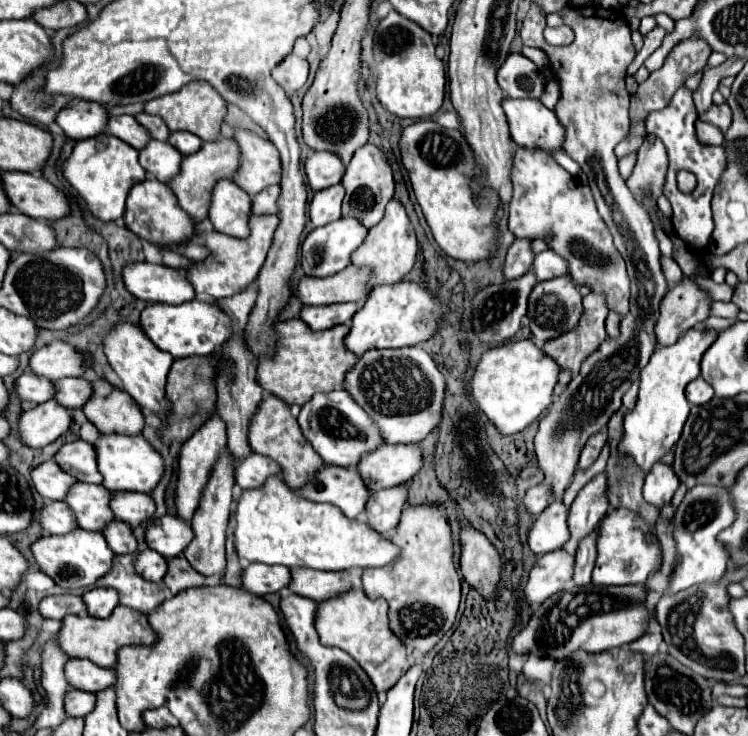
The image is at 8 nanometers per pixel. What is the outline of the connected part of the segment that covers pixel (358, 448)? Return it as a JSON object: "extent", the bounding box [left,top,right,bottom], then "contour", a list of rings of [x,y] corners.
{"extent":[298,390,384,466],"contour":[[[346,390],[316,394],[302,406],[298,424],[314,450],[324,458],[326,464],[332,466],[358,466],[358,460],[364,454],[374,452],[384,442],[376,422],[354,402]]]}

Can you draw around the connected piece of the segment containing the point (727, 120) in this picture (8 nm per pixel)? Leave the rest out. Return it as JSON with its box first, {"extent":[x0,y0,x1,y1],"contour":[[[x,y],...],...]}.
{"extent":[700,104,732,132],"contour":[[[722,104],[722,106],[712,106],[708,112],[704,112],[704,116],[700,116],[702,122],[708,122],[708,124],[714,124],[718,126],[722,132],[728,130],[728,126],[732,124],[732,110],[728,104]]]}

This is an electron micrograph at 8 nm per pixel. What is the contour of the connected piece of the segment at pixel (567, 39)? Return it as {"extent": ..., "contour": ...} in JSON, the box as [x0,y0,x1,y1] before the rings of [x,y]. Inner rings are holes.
{"extent":[544,26,574,46],"contour":[[[546,26],[544,38],[546,38],[546,42],[552,44],[552,46],[566,46],[566,44],[570,44],[570,42],[574,40],[574,32],[572,32],[572,28],[568,28],[568,26],[558,26],[558,28]]]}

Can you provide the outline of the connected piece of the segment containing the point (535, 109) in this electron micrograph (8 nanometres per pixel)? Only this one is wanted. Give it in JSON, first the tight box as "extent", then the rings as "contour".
{"extent":[502,98,564,152],"contour":[[[504,98],[502,108],[508,118],[510,136],[522,148],[556,152],[564,144],[564,126],[540,100]]]}

